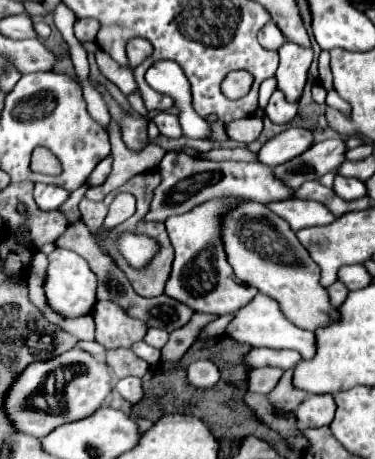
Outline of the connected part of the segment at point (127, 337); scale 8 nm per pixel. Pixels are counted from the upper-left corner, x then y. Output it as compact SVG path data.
M97 301L93 307L93 319L97 325L95 341L105 345L107 349L131 347L133 343L143 341L149 329L145 321L129 317L113 301Z

